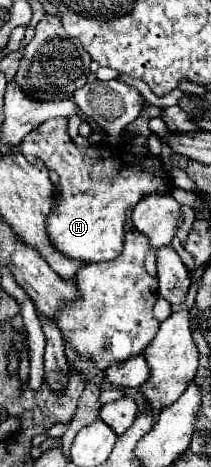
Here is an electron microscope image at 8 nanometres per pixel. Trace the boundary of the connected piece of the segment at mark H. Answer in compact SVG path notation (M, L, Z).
M52 118L46 120L44 124L40 124L38 128L34 128L30 134L26 134L26 138L20 144L24 158L34 164L36 160L42 160L46 164L48 170L56 172L60 176L60 192L58 192L58 202L56 208L52 212L52 216L48 218L48 234L50 240L54 242L54 246L74 258L74 260L88 260L88 262L108 262L116 256L120 256L122 248L124 248L124 224L126 224L126 216L128 212L144 198L150 194L170 194L172 192L172 178L170 172L174 168L186 170L188 166L188 156L180 156L178 152L172 152L172 156L168 160L164 160L162 156L156 156L152 152L148 152L144 158L138 158L130 152L124 150L122 156L118 156L116 160L116 150L112 146L86 146L80 148L72 142L70 134L68 134L68 120L66 118Z

